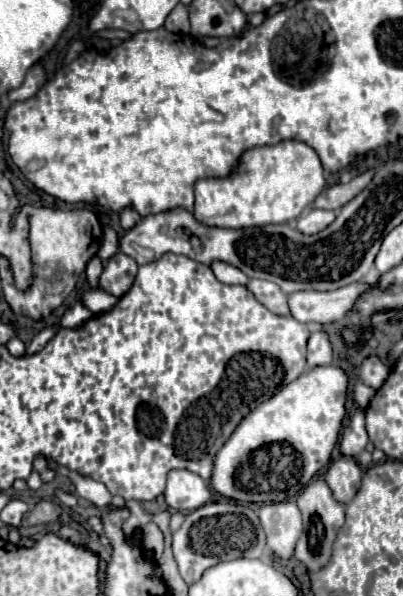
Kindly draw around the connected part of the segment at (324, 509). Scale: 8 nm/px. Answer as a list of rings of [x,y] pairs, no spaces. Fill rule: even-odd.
[[[323,477],[311,481],[303,489],[303,493],[297,499],[297,505],[299,505],[301,513],[303,513],[303,535],[297,541],[295,557],[309,571],[317,571],[323,565],[327,565],[327,561],[329,561],[329,553],[331,553],[331,545],[335,541],[335,533],[345,523],[345,505],[341,505],[339,501],[335,501],[333,491],[329,489],[329,485],[327,485],[327,481]]]

